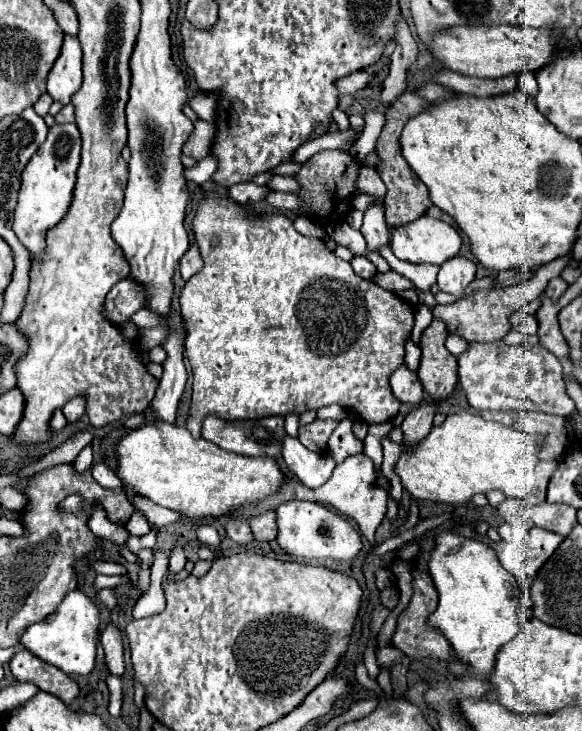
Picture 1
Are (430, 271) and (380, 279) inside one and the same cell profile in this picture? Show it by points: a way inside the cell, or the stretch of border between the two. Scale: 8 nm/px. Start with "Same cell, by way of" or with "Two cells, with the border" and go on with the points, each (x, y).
Two cells, with the border (391, 270), (396, 271), (397, 274), (403, 275), (406, 279), (410, 279), (410, 281), (412, 281), (412, 283), (417, 288)

